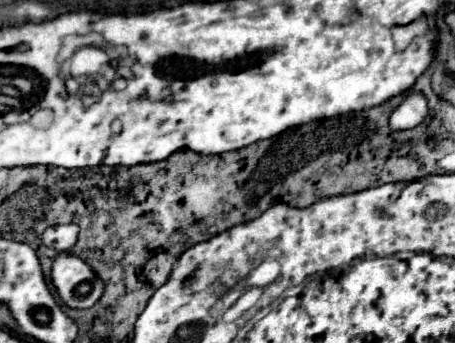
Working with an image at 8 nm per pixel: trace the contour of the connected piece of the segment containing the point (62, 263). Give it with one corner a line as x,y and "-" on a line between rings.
60,253
54,259
52,283
64,305
74,309
92,307
104,291
104,283
94,275
94,271
70,253

